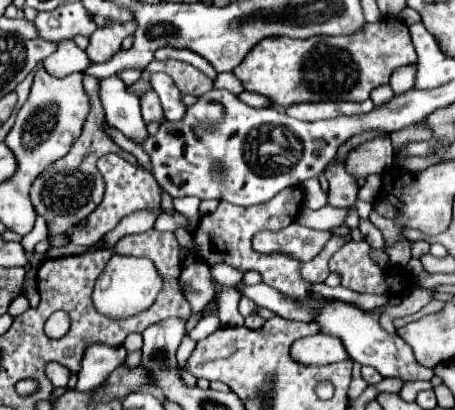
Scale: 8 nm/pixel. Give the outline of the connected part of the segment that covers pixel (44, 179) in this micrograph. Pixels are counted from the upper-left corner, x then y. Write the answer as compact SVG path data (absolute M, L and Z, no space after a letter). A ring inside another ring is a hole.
M84 74L84 88L92 100L92 110L86 118L84 130L80 134L80 138L74 142L72 150L60 158L58 162L50 164L32 184L30 188L30 200L34 204L36 214L42 214L48 222L48 232L50 234L58 234L58 232L68 232L74 224L78 224L82 218L86 218L100 202L104 196L104 182L102 182L102 174L98 174L96 170L96 160L108 152L118 152L120 156L124 156L124 160L136 164L136 158L122 150L112 136L106 134L104 126L106 126L106 118L102 114L102 102L98 98L98 86L100 80L98 78L90 78L88 74Z

